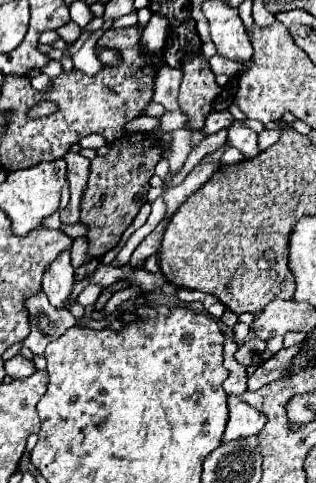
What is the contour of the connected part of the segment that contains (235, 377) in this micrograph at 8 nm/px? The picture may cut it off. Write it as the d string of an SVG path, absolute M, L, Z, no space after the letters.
M224 335L224 365L230 371L228 379L224 381L224 391L226 395L242 395L246 391L246 369L242 365L236 363L234 353L236 353L238 345L230 335Z

